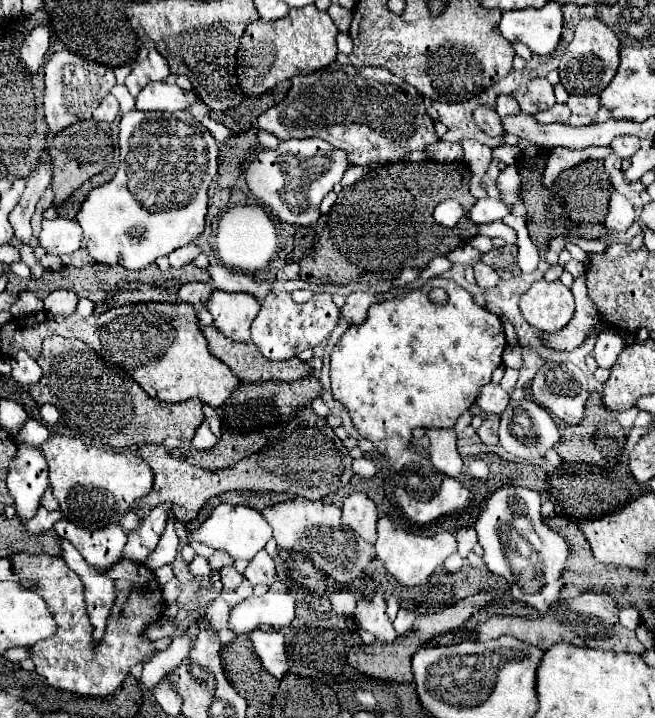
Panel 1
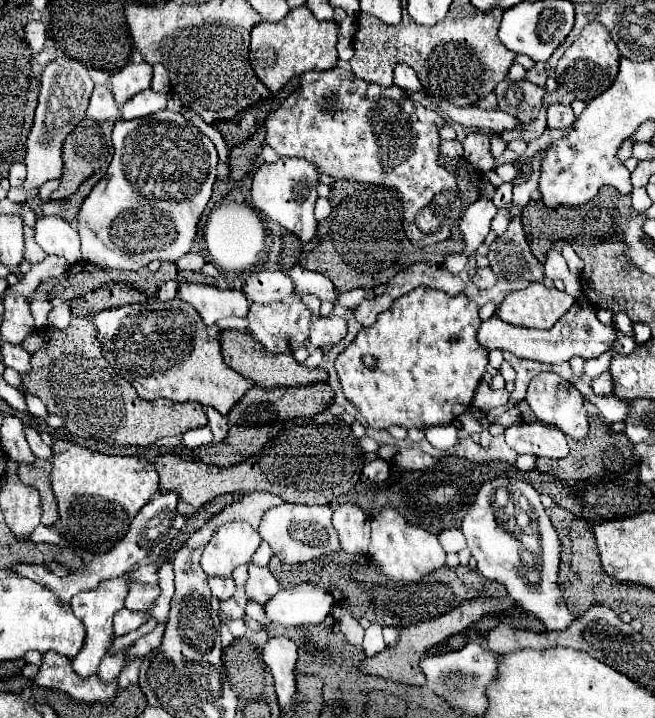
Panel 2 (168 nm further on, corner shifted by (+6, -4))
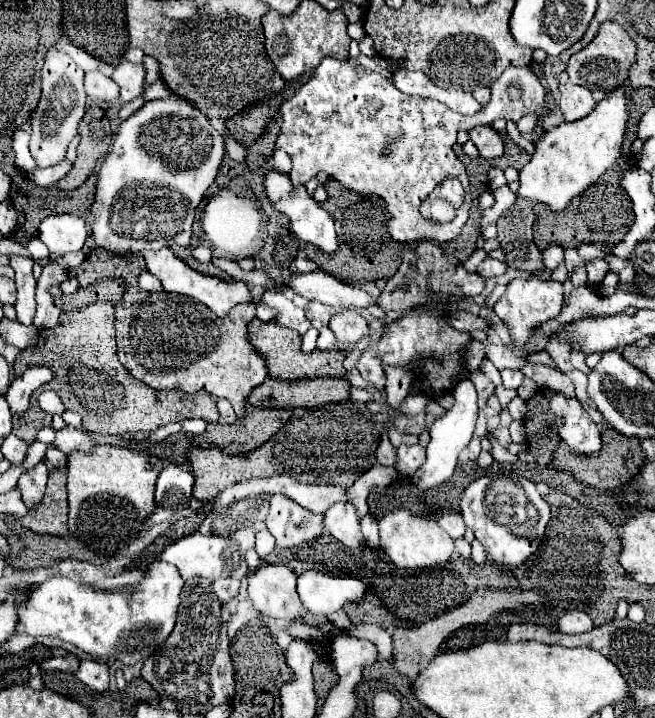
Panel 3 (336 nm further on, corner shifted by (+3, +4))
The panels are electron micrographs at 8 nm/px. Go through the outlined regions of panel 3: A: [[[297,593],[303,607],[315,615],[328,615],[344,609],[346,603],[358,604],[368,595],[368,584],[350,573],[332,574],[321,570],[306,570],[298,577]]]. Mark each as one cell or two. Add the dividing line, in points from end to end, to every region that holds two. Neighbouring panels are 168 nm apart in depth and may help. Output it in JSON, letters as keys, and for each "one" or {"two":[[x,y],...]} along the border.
{"A":"one"}

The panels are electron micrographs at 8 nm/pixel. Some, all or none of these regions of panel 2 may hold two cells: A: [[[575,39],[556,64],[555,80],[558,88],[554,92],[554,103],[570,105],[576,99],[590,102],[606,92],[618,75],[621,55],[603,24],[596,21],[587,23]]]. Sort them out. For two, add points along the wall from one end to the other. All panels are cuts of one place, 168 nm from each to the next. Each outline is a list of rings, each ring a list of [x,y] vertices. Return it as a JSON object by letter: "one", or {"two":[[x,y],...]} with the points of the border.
{"A":"one"}

